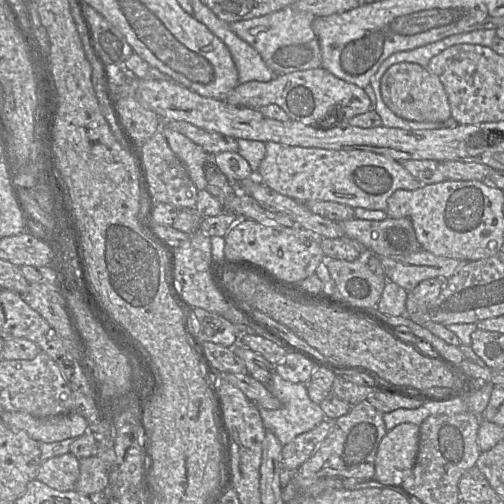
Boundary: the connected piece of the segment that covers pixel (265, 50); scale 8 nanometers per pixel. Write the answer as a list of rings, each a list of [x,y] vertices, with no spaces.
[[[285,7],[263,16],[231,22],[230,28],[258,51],[270,69],[276,74],[285,74],[321,66],[321,48],[312,27],[314,19],[311,13]]]

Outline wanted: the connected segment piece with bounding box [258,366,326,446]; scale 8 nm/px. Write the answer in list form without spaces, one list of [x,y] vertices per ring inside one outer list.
[[[274,366],[271,379],[264,385],[280,400],[281,407],[275,410],[258,407],[261,419],[265,429],[274,433],[283,446],[292,441],[297,435],[313,429],[326,418],[320,405],[310,399],[305,383],[294,383],[283,379],[274,370]]]

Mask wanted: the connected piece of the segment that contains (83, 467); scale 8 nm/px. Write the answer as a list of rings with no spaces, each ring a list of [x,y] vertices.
[[[92,455],[79,459],[80,475],[75,491],[89,496],[101,492],[109,484],[109,474],[106,464],[97,456]]]

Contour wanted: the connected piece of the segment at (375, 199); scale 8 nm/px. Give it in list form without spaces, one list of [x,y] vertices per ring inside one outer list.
[[[265,142],[266,154],[257,170],[259,181],[301,203],[333,201],[352,208],[386,211],[387,200],[398,189],[415,190],[421,183],[399,161],[360,149],[323,149]]]

